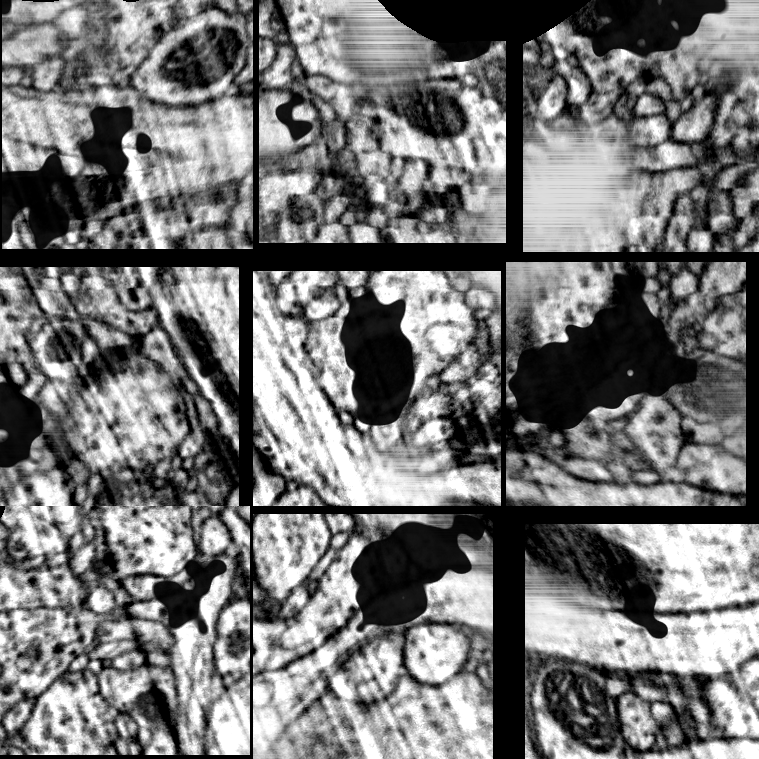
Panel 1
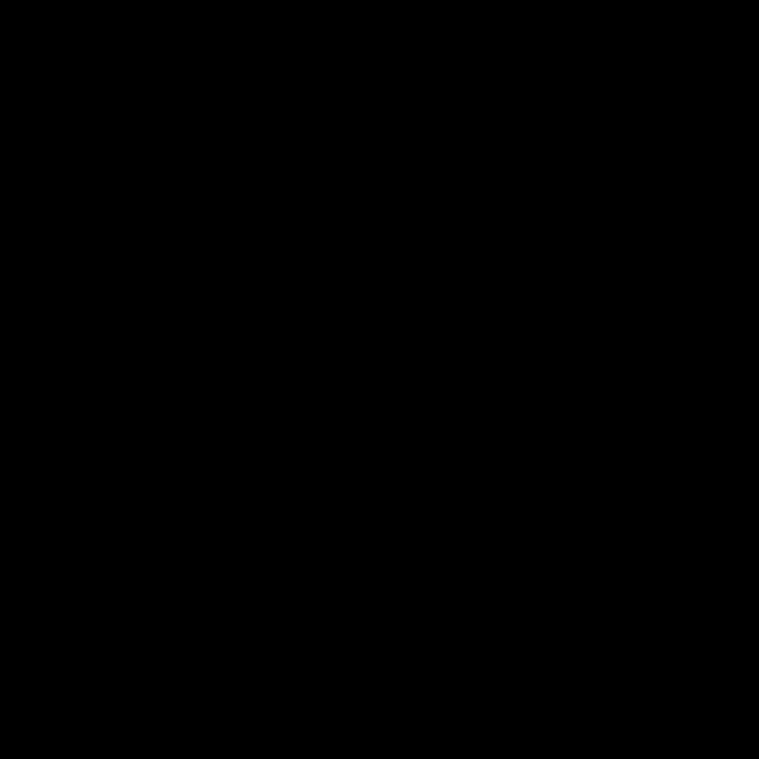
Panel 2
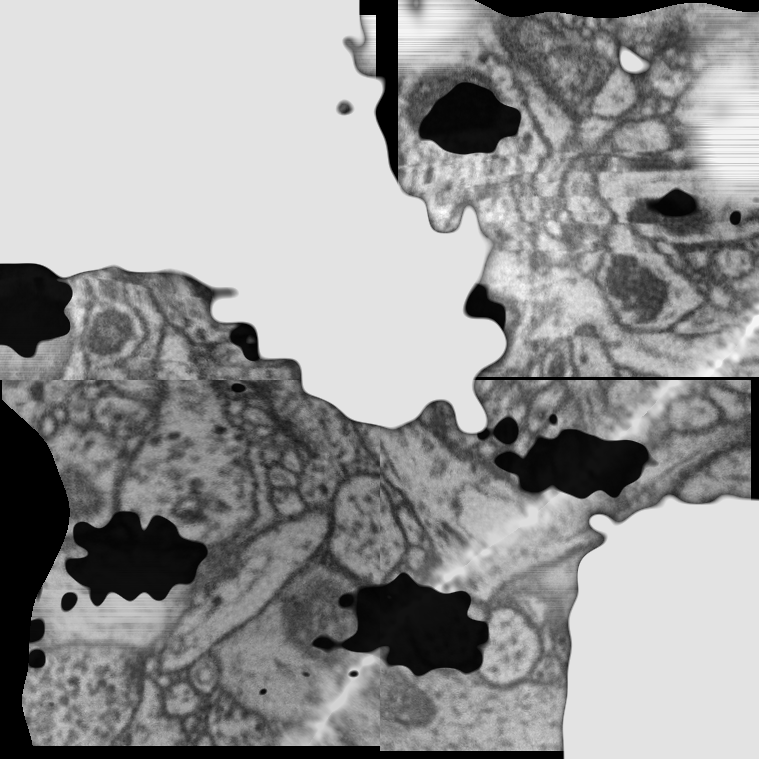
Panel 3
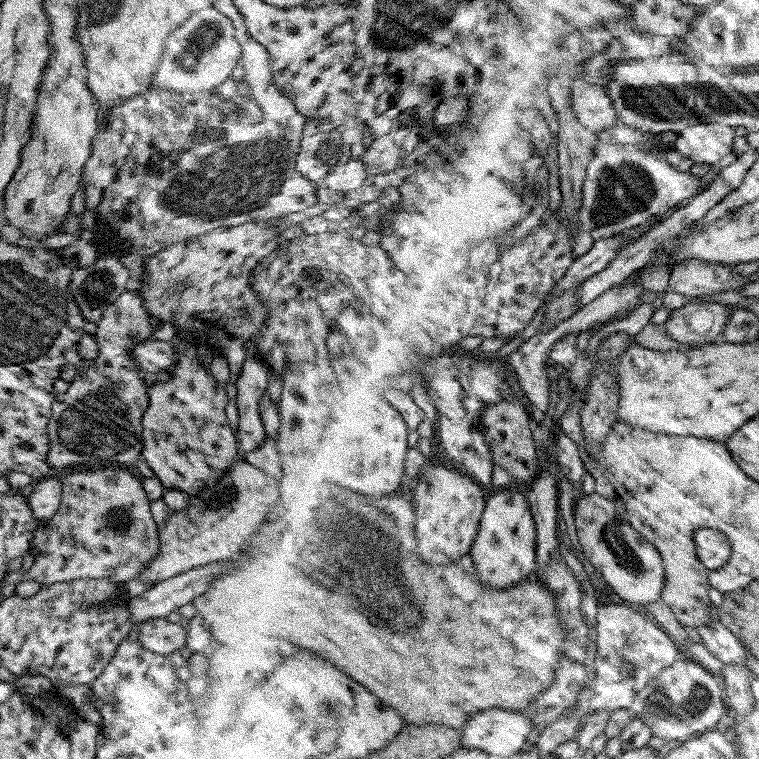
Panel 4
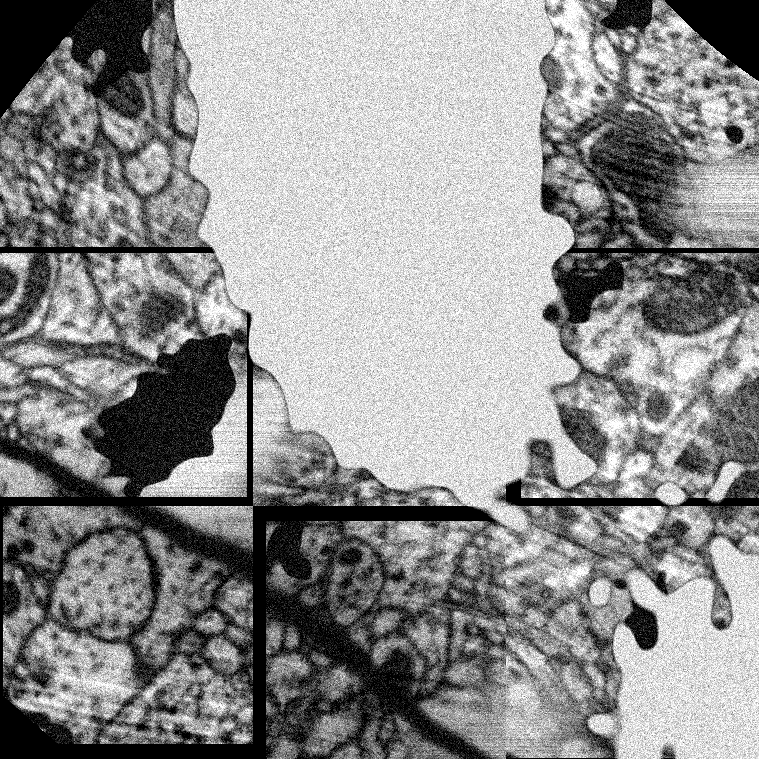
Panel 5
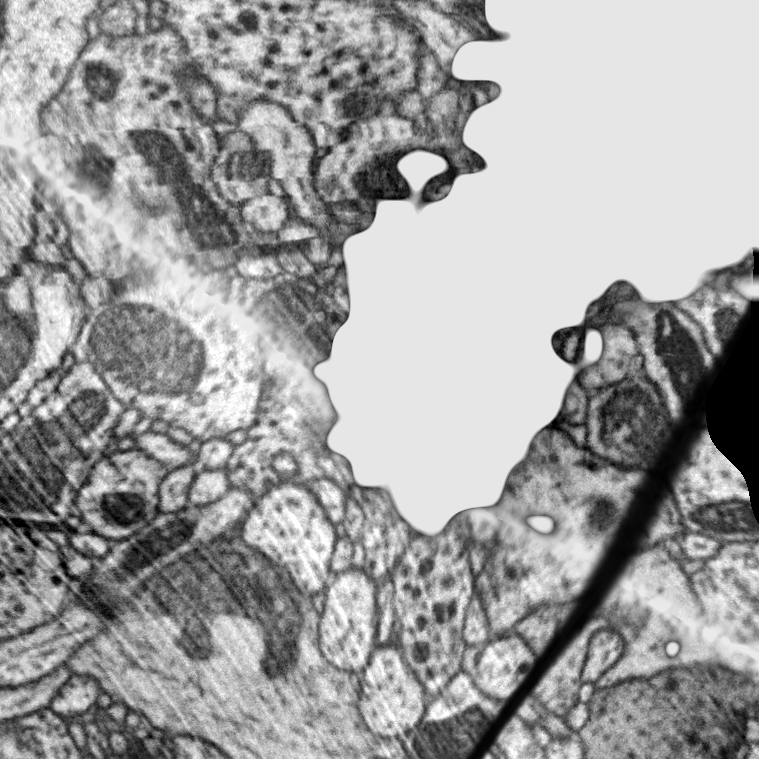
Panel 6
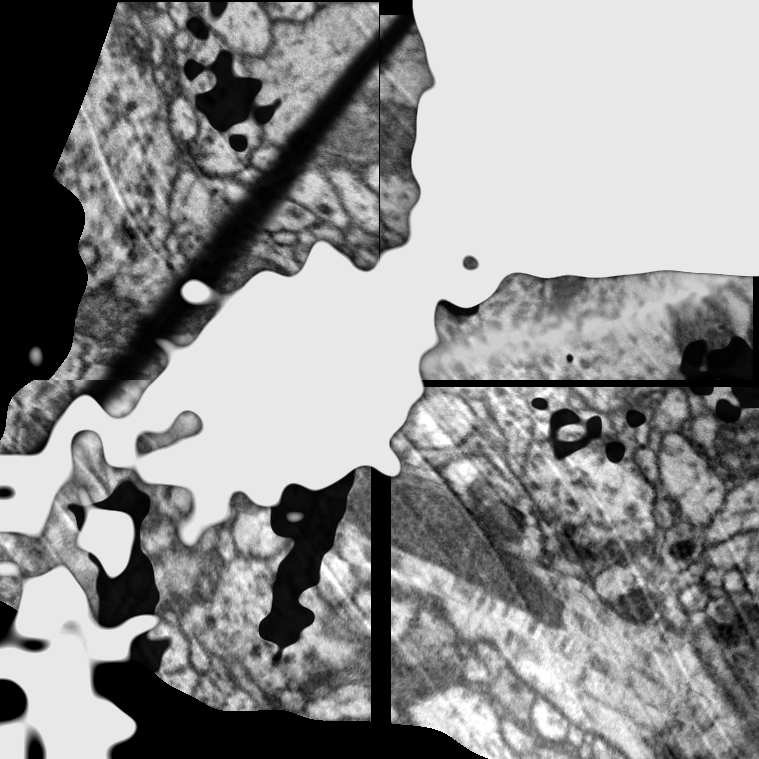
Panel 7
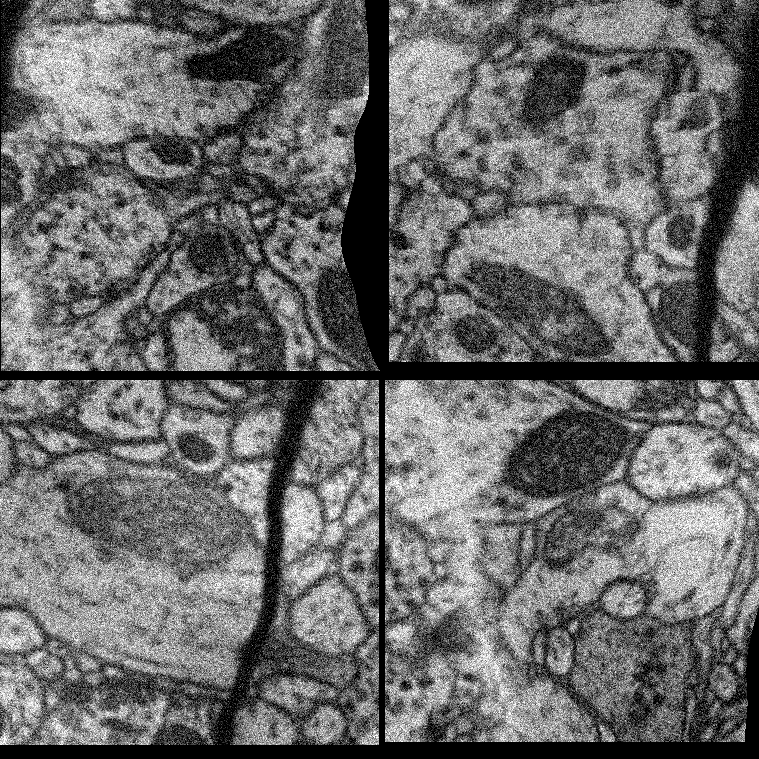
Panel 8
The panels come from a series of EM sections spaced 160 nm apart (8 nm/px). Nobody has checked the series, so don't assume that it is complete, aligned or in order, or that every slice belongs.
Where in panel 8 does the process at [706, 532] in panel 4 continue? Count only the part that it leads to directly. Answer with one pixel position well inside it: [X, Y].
[623, 599]

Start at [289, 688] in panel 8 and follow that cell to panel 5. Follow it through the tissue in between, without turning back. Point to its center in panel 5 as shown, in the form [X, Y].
[144, 174]

